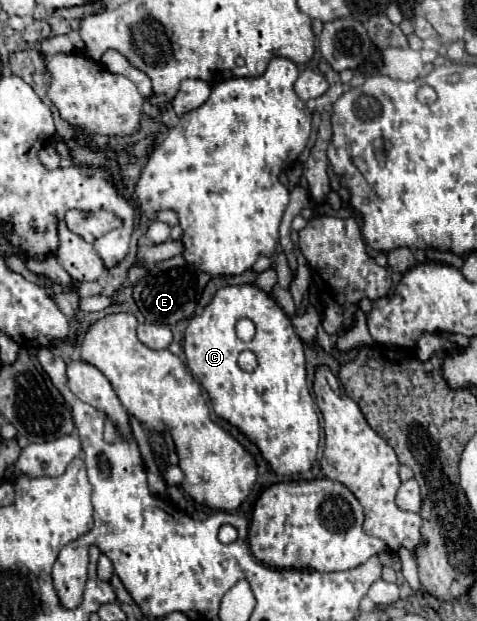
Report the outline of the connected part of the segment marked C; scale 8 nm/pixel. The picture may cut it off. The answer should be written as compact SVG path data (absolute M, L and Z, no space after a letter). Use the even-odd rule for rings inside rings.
M241 284L241 286L227 286L217 290L211 304L205 306L205 310L191 318L185 338L183 338L183 350L187 358L187 366L191 374L201 382L201 386L207 390L213 410L217 416L229 420L233 426L237 426L251 442L257 444L265 460L271 464L275 474L291 476L307 472L315 458L319 448L319 420L313 408L313 398L307 388L307 366L305 366L305 350L303 342L299 340L291 318L279 308L275 298L257 286ZM241 318L253 320L257 332L251 342L243 342L235 334L235 324ZM243 350L251 350L257 356L259 366L255 372L245 372L237 366L237 356Z

